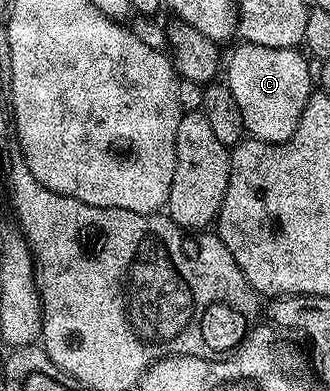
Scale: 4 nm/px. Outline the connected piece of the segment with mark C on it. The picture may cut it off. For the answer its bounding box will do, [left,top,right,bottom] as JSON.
[224,42,312,142]

